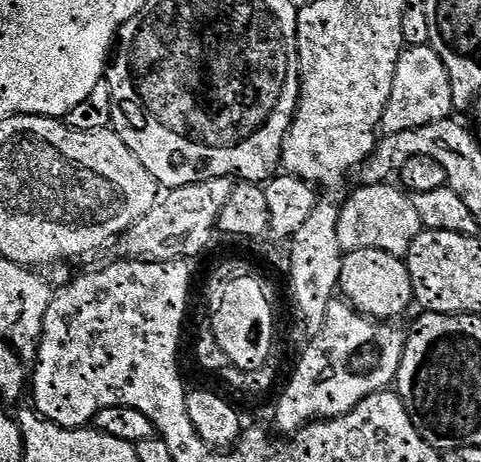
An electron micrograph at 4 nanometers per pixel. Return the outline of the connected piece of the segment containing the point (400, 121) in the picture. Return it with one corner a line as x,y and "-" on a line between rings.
411,45
403,48
398,57
392,95
382,116
381,132
389,135
412,131
437,121
445,121
454,112
452,86
440,55
436,55
436,51
429,45

